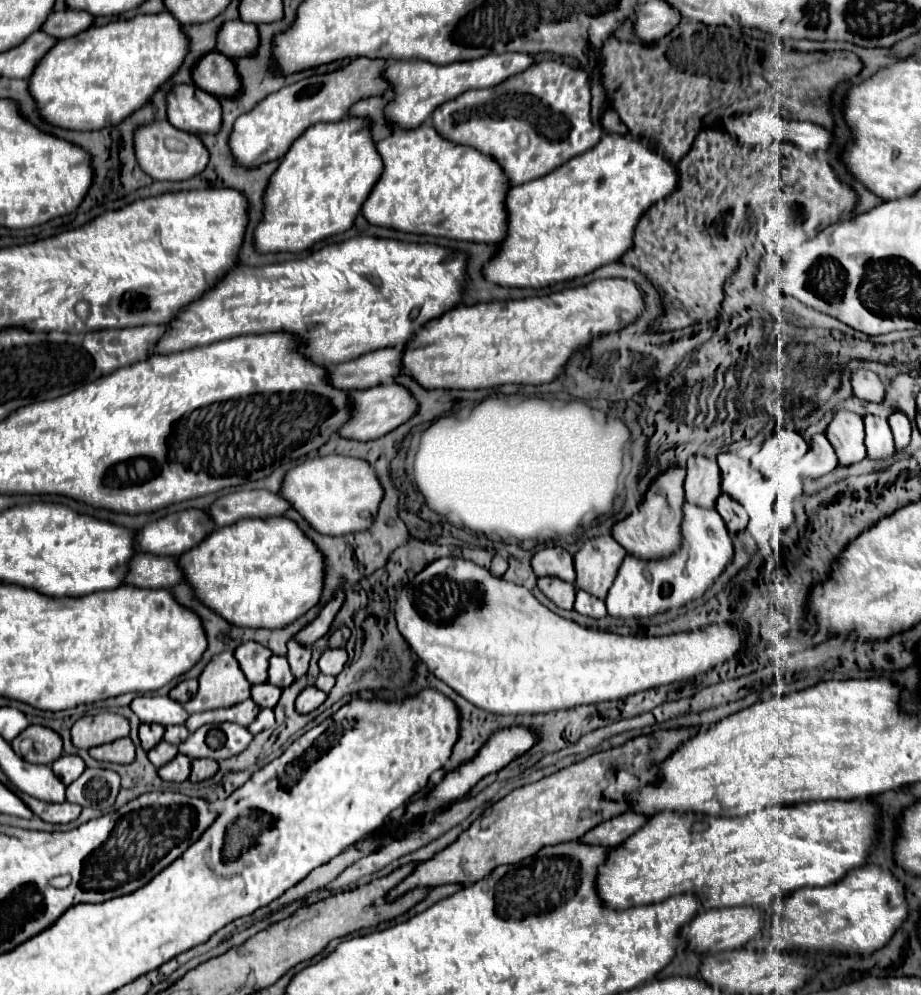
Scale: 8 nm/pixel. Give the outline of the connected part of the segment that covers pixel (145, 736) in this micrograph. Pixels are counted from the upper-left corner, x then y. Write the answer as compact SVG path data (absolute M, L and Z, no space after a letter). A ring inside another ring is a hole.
M141 724L139 726L139 740L145 750L151 750L155 744L163 740L163 726L161 724Z

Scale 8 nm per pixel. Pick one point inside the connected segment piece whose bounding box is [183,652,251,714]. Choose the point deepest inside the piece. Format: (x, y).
(221, 684)

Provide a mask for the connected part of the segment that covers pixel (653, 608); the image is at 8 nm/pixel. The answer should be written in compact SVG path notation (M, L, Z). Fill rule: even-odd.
M685 502L681 534L683 542L677 554L659 560L641 560L629 554L623 558L621 568L613 580L613 586L605 598L605 606L611 616L643 618L643 616L655 616L665 608L683 606L689 600L699 598L731 562L733 542L723 518L715 510ZM647 570L649 574L645 574Z

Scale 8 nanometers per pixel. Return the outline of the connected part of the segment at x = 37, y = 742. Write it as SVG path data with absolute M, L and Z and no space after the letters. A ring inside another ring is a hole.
M29 726L11 742L11 748L31 764L53 764L63 752L63 742L61 736L49 728ZM25 740L31 744L29 750L21 748Z

